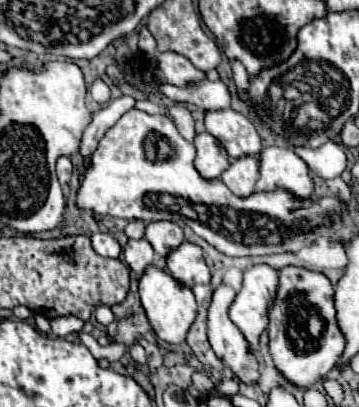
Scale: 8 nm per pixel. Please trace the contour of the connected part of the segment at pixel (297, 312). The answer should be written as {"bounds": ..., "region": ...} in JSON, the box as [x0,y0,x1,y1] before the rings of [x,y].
{"bounds":[269,267,343,387],"region":[[[301,267],[281,269],[279,271],[279,291],[269,313],[269,353],[271,359],[285,379],[285,383],[293,387],[311,387],[321,381],[339,361],[339,353],[343,353],[343,337],[339,337],[339,329],[335,329],[335,307],[333,307],[333,285],[323,273],[307,271]]]}

